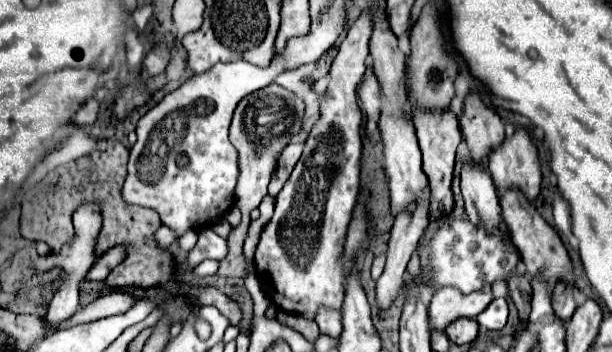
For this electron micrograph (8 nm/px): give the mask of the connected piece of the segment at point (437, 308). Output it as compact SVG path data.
M444 287L434 293L428 305L430 329L444 331L456 319L476 319L492 301L492 291L476 291L472 295L460 295L452 287Z

